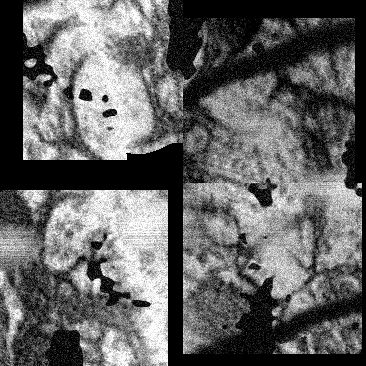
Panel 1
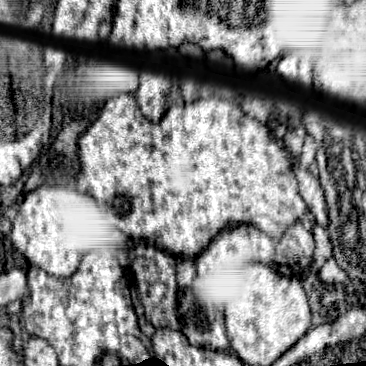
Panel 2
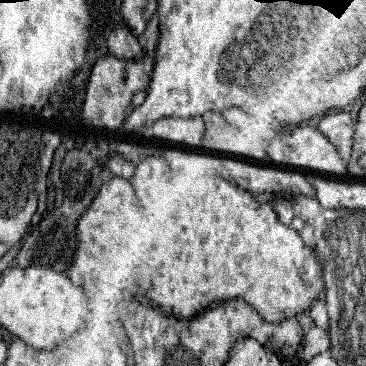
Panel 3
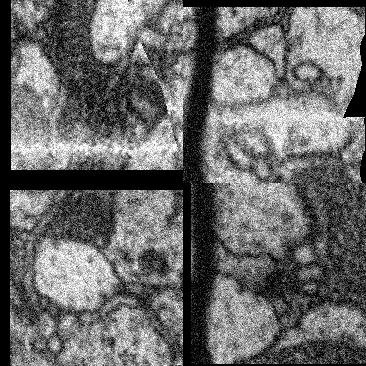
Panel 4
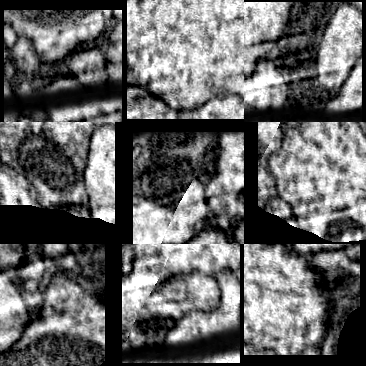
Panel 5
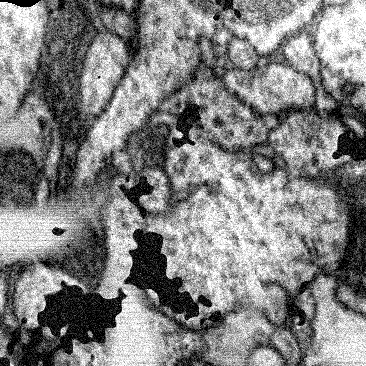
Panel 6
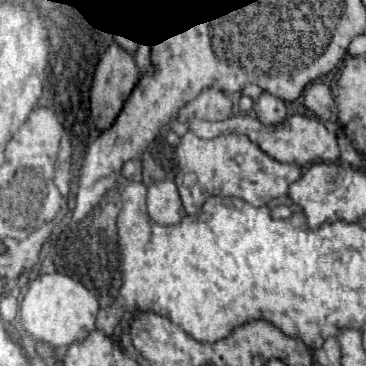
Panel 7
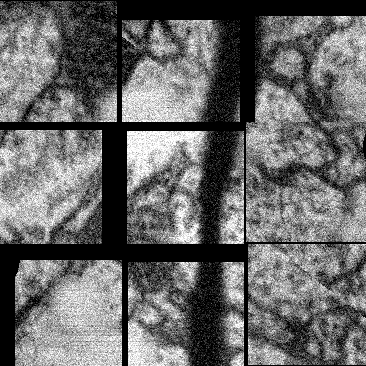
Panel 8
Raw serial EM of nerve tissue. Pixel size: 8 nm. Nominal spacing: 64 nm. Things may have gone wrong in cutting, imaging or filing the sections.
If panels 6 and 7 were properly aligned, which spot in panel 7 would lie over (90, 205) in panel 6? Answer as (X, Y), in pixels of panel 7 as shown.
(99, 216)

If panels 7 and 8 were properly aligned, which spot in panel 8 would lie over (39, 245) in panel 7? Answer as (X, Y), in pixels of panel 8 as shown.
(64, 222)

